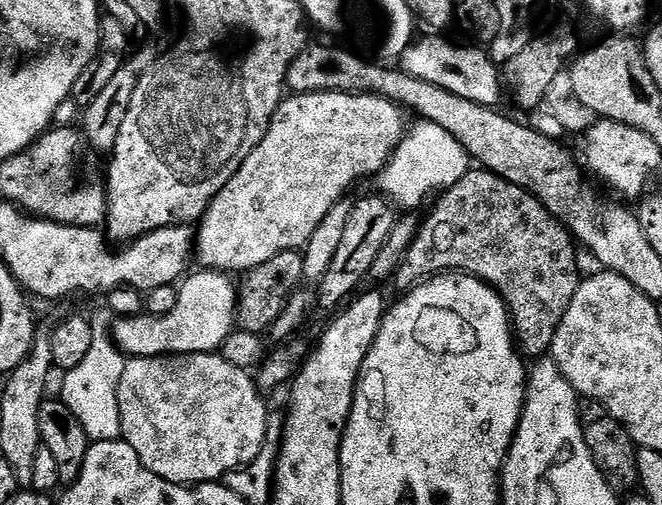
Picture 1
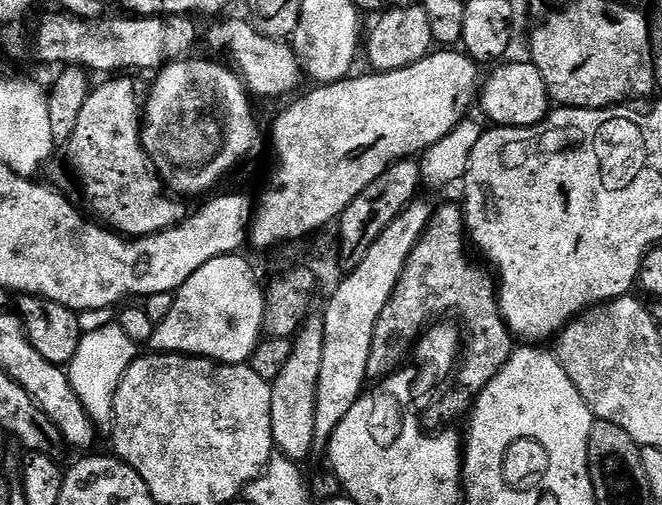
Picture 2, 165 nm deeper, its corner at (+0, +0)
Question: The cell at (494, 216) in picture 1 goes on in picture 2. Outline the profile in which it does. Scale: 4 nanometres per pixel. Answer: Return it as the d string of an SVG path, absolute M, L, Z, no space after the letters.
M459 203L437 207L432 213L418 246L414 246L414 250L410 250L410 258L406 258L402 278L398 278L398 286L394 286L394 294L390 298L386 310L382 310L382 314L378 314L378 326L374 326L374 342L370 342L369 373L373 377L383 378L392 375L409 359L414 345L423 337L429 325L447 317L444 315L451 308L454 315L464 319L462 328L466 333L466 339L462 344L462 359L454 373L454 383L447 389L449 392L437 404L435 401L431 405L426 416L427 423L429 420L434 426L433 429L436 430L455 425L452 424L455 420L462 419L461 421L463 421L471 413L476 403L476 397L482 394L482 390L486 386L490 386L490 382L494 382L494 378L498 378L502 366L506 366L506 362L512 357L514 351L514 337L500 312L497 281L494 279L493 273L483 263L480 263L481 265L475 264L468 257L468 252L470 253L470 241L464 227L463 207Z

